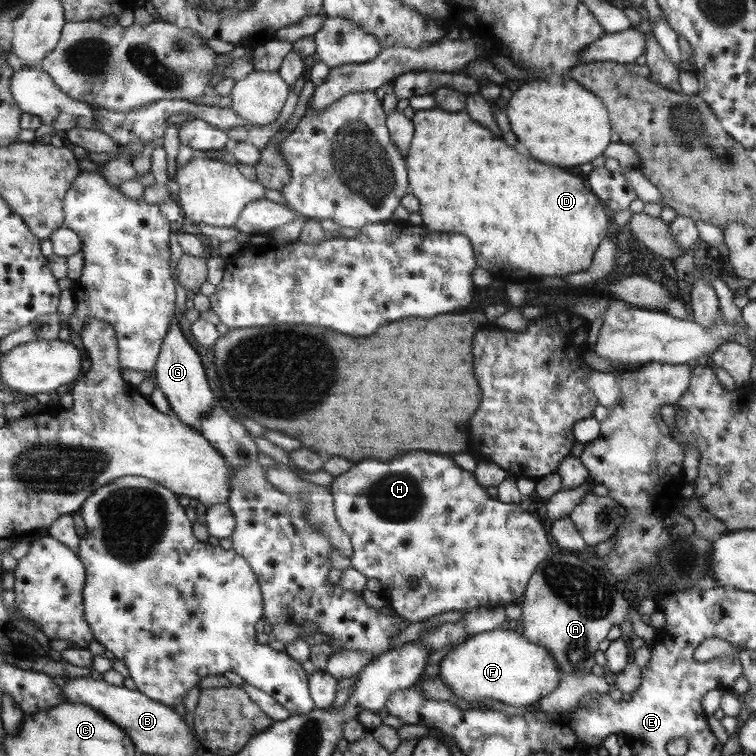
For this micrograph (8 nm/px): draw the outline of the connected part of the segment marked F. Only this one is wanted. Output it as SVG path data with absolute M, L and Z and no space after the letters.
M502 629L470 636L454 646L439 666L438 676L452 689L453 700L466 701L467 708L479 707L484 699L510 706L533 705L558 688L562 674L544 645L534 644L518 632Z

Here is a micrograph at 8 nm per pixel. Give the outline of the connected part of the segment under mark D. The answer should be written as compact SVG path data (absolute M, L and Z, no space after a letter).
M441 108L416 111L413 121L415 127L412 144L410 145L409 155L406 157L408 168L410 168L410 184L413 188L411 193L420 200L419 213L423 219L423 226L427 229L434 228L434 232L458 232L464 236L470 236L470 240L474 240L474 252L478 250L478 254L474 256L477 260L477 266L488 270L492 276L497 276L505 281L513 281L522 283L526 278L532 276L544 276L545 280L552 278L552 282L556 279L565 278L567 274L574 272L584 272L590 268L594 253L598 250L600 242L607 238L606 230L608 230L608 215L604 214L604 206L598 202L598 198L588 192L588 188L582 184L580 178L572 173L568 174L562 170L562 167L546 166L536 162L534 158L520 158L516 154L516 150L512 146L508 146L506 142L502 142L498 136L494 136L488 128L480 126L478 122L474 122L467 114L466 110L462 111L445 111Z

